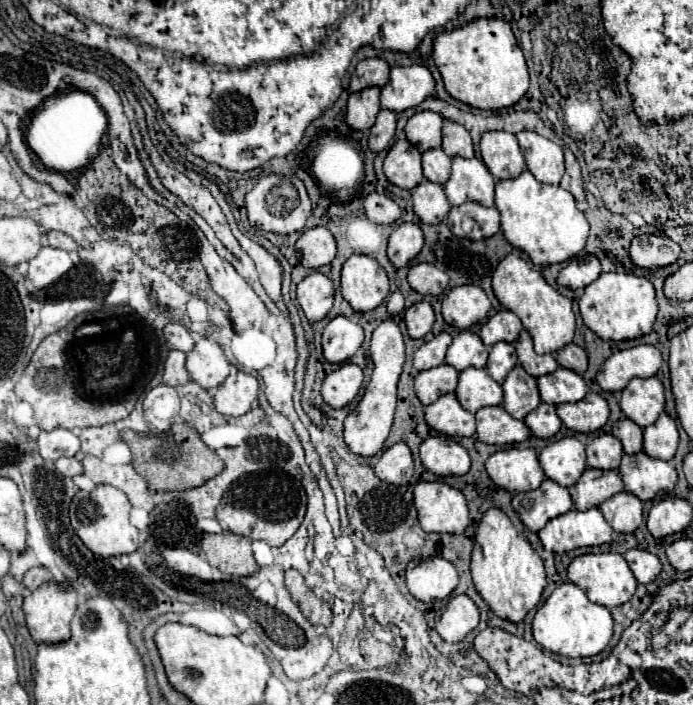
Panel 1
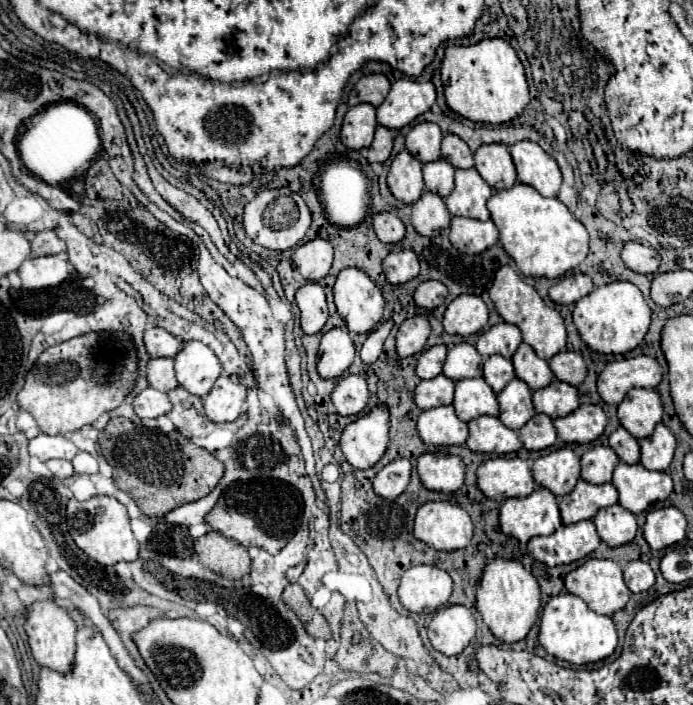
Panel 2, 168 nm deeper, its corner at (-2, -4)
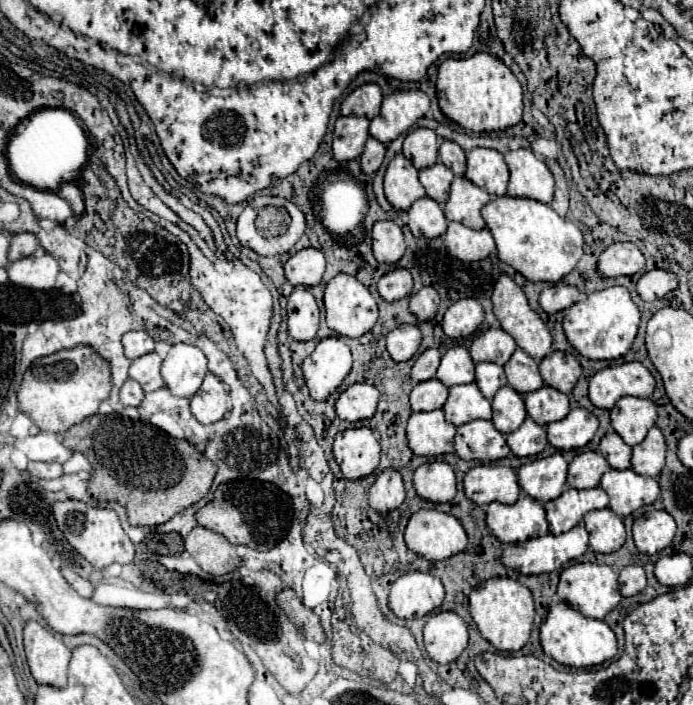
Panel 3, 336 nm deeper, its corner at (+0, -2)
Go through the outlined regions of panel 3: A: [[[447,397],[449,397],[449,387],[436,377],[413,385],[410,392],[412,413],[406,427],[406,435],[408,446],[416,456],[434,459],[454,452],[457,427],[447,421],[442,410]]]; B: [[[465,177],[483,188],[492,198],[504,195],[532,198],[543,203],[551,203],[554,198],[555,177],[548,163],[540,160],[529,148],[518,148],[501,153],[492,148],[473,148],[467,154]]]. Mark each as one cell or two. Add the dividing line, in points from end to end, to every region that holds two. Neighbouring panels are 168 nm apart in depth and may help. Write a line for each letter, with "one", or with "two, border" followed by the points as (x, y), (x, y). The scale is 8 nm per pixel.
A: two, border (441, 409), (436, 408), (429, 411), (412, 412)
B: two, border (504, 153), (503, 159), (509, 172), (506, 193)

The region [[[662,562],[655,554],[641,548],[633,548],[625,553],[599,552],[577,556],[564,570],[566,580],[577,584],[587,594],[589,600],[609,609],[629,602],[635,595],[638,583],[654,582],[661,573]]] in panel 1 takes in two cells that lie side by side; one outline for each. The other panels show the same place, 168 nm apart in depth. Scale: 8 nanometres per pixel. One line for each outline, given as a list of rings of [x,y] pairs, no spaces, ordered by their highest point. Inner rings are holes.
[[[633,548],[625,551],[623,555],[638,583],[649,584],[649,582],[654,582],[661,573],[661,559],[647,550]]]
[[[599,552],[577,556],[564,570],[566,580],[577,584],[587,594],[589,600],[609,609],[629,602],[635,595],[638,581],[633,575],[622,553]]]

